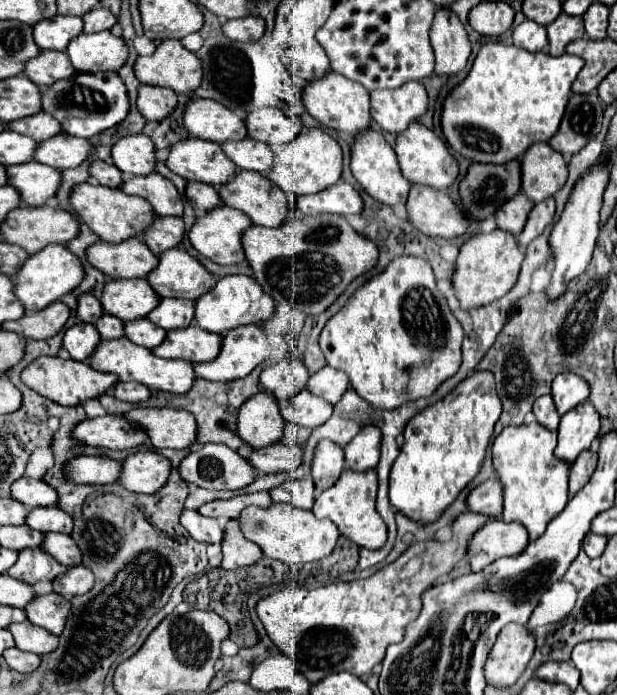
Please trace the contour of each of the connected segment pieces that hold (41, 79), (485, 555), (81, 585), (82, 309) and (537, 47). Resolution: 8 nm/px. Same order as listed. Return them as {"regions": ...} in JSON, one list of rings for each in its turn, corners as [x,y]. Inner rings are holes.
{"regions":[[[[43,49],[37,57],[25,63],[23,73],[35,83],[35,85],[51,85],[59,79],[69,79],[75,75],[75,69],[69,61],[69,55],[65,51],[49,51]]],[[[491,517],[481,529],[477,529],[467,547],[467,559],[471,569],[483,569],[497,557],[517,555],[529,543],[527,529],[517,521],[503,521],[501,517]]],[[[75,565],[69,567],[65,573],[61,573],[59,577],[53,579],[53,591],[63,595],[63,597],[75,597],[75,595],[83,595],[93,587],[93,573],[83,567],[83,565]]],[[[81,293],[79,299],[77,299],[77,317],[83,321],[83,323],[95,323],[97,317],[101,317],[101,303],[99,299],[93,295],[93,293]]],[[[525,19],[513,29],[513,45],[527,51],[543,51],[547,45],[547,31],[531,19]]]]}

